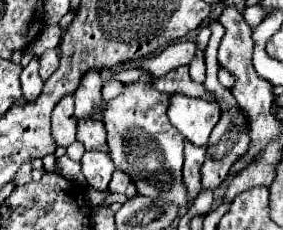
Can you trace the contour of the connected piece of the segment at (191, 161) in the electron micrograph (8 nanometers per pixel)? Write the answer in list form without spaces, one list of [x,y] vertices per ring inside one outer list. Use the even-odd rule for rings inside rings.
[[[184,143],[184,185],[188,187],[188,203],[196,199],[200,193],[200,167],[204,163],[206,147]]]

